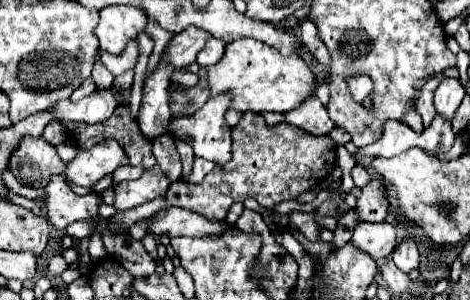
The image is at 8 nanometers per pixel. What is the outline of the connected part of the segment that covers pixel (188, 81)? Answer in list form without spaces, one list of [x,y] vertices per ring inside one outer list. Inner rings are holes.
[[[174,72],[171,76],[172,84],[181,84],[186,87],[193,87],[199,82],[199,76],[193,72]]]

